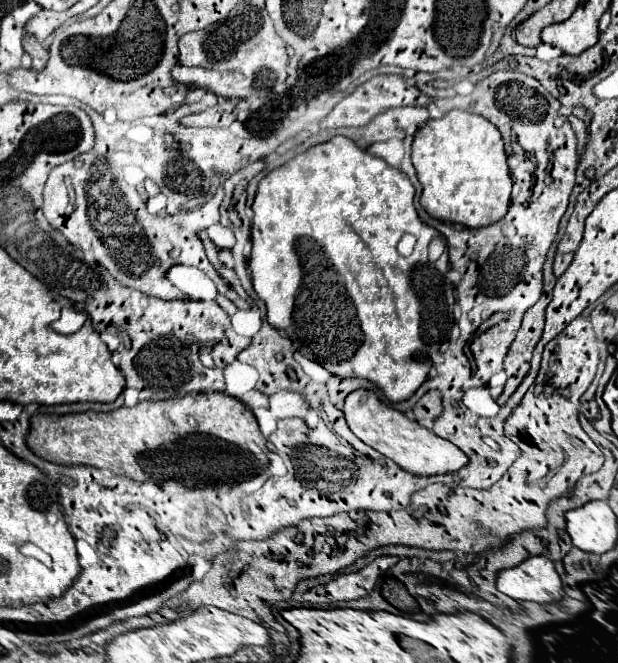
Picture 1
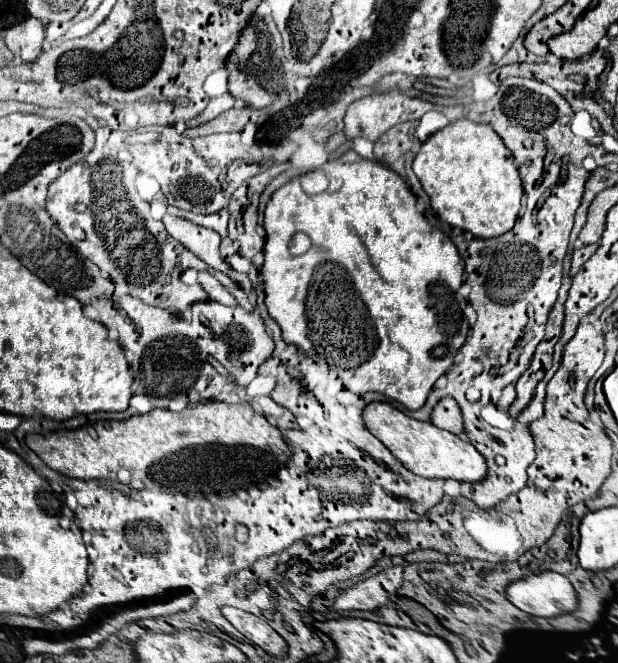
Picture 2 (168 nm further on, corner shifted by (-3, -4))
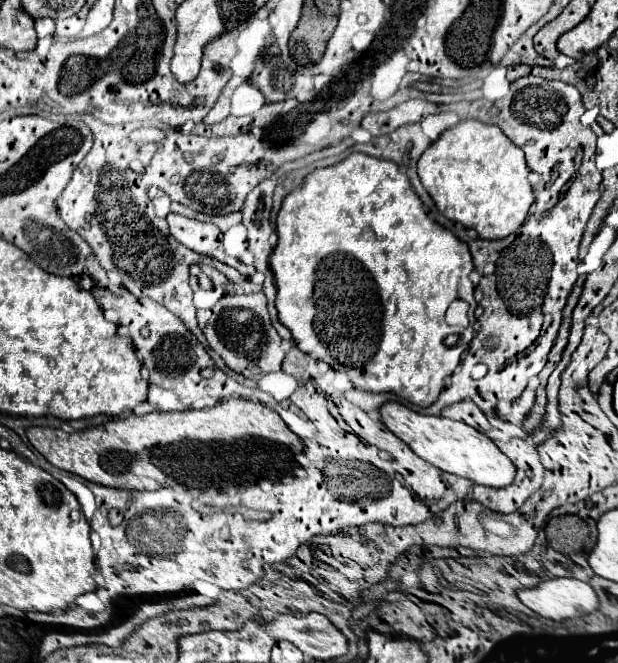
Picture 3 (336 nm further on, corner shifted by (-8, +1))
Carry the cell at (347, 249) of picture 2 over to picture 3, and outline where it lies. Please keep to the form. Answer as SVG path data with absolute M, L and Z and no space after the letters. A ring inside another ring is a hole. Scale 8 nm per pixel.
M350 153L344 161L340 161L336 165L330 165L330 167L324 167L324 169L316 169L314 173L310 173L302 181L300 187L296 187L292 193L288 193L284 197L282 207L278 211L278 217L276 217L276 225L278 225L276 227L278 245L274 247L272 261L270 261L270 269L274 273L274 283L276 283L276 289L278 289L276 309L278 309L280 323L290 329L296 347L302 353L308 353L314 359L326 361L328 365L332 365L332 369L346 373L350 377L350 381L354 383L354 387L358 387L362 391L370 391L370 393L392 391L396 395L408 399L412 405L418 405L418 407L432 405L438 399L440 391L444 389L444 379L448 375L452 375L452 371L458 367L460 355L462 355L462 351L470 343L470 341L458 341L454 347L448 347L444 343L444 339L448 335L452 335L452 333L462 335L462 331L464 331L462 327L450 327L444 321L444 313L446 313L448 305L452 301L456 301L456 299L462 299L462 301L466 301L470 305L472 311L476 309L474 283L470 281L470 273L474 271L474 263L472 263L472 255L470 255L468 245L464 241L460 241L452 231L448 231L446 227L438 225L436 221L432 221L426 215L426 211L422 207L422 201L414 193L408 177L398 171L396 163L384 161L384 159L378 159L378 157L370 157L370 155L364 155L364 153ZM336 257L342 259L340 261L342 263L342 269L340 269L342 273L338 273L338 261L336 261ZM368 297L372 297L372 299L368 299ZM322 303L326 303L328 307L322 305ZM336 305L338 305L338 309L334 309ZM336 313L340 313L340 315L336 317ZM324 315L328 315L328 317L324 317Z

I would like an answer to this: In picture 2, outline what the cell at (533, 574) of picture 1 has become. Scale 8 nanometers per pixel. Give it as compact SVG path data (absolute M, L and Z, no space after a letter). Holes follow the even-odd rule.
M541 572L513 582L507 588L507 598L529 616L541 618L571 614L579 606L569 578L557 572Z

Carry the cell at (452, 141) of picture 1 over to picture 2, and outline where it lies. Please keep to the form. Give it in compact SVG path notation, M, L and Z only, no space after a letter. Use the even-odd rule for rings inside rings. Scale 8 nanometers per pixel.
M457 120L445 126L443 130L429 136L427 142L423 142L419 154L413 160L413 172L417 174L427 196L431 198L431 208L437 212L441 222L459 226L461 230L471 232L475 238L495 238L515 226L523 196L521 178L513 162L511 150L503 144L499 134L491 126L471 120Z

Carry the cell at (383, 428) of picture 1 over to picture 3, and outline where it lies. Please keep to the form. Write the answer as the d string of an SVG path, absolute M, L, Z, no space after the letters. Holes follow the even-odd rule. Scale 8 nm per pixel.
M396 401L384 403L380 407L380 415L382 415L382 423L398 439L402 439L420 459L446 473L466 477L474 483L488 485L488 487L506 487L514 479L516 471L512 461L508 461L508 457L492 443L492 439L488 439L484 433L480 433L478 429L462 421L422 415Z

